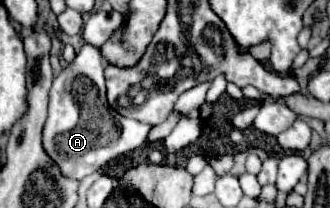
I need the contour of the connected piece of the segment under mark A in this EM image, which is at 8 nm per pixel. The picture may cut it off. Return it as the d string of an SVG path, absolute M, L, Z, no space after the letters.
M82 46L76 58L54 78L48 104L48 120L42 130L44 152L56 162L62 176L70 180L84 180L110 160L140 148L146 142L150 124L122 118L106 100L104 62L94 46Z

